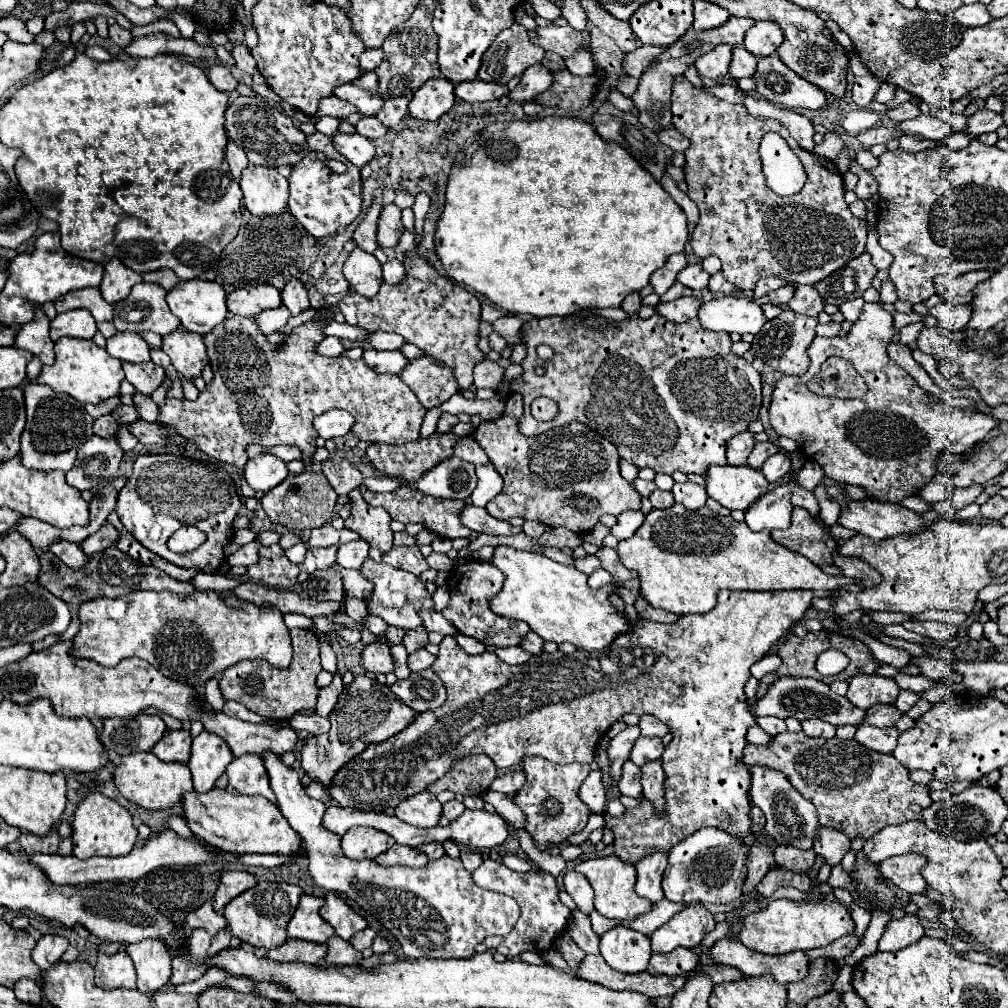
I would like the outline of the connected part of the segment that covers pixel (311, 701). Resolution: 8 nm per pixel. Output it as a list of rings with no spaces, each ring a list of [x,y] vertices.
[[[300,628],[290,630],[290,636],[292,636],[294,658],[286,670],[270,668],[270,664],[266,664],[264,660],[242,660],[242,664],[236,664],[236,668],[228,668],[226,672],[222,672],[220,678],[222,698],[236,700],[244,704],[250,712],[272,720],[290,720],[296,712],[304,708],[314,708],[318,698],[316,676],[322,670],[318,636],[312,630],[300,630]]]

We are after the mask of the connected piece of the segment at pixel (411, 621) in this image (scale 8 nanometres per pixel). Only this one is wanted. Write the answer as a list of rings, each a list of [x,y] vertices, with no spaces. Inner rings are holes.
[[[366,560],[366,564],[362,566],[362,574],[374,582],[374,592],[372,598],[366,600],[370,614],[380,616],[382,620],[386,620],[390,626],[402,628],[402,630],[410,630],[410,628],[418,628],[422,626],[422,618],[418,616],[420,610],[428,610],[434,608],[434,600],[432,594],[428,594],[426,586],[420,582],[418,576],[398,570],[398,568],[390,568],[384,562],[374,562],[374,560]]]

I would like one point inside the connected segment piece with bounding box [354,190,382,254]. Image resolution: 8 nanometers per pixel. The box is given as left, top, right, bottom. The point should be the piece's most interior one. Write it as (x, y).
(365, 234)

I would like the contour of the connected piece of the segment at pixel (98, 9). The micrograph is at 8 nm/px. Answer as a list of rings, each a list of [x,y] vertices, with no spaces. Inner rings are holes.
[[[72,2],[68,6],[68,10],[64,12],[54,12],[46,18],[46,30],[56,30],[60,26],[70,26],[74,22],[80,20],[88,20],[92,16],[106,16],[106,18],[114,18],[122,28],[132,30],[132,22],[128,18],[124,18],[120,12],[116,12],[112,6],[108,4],[96,4],[96,2]]]

